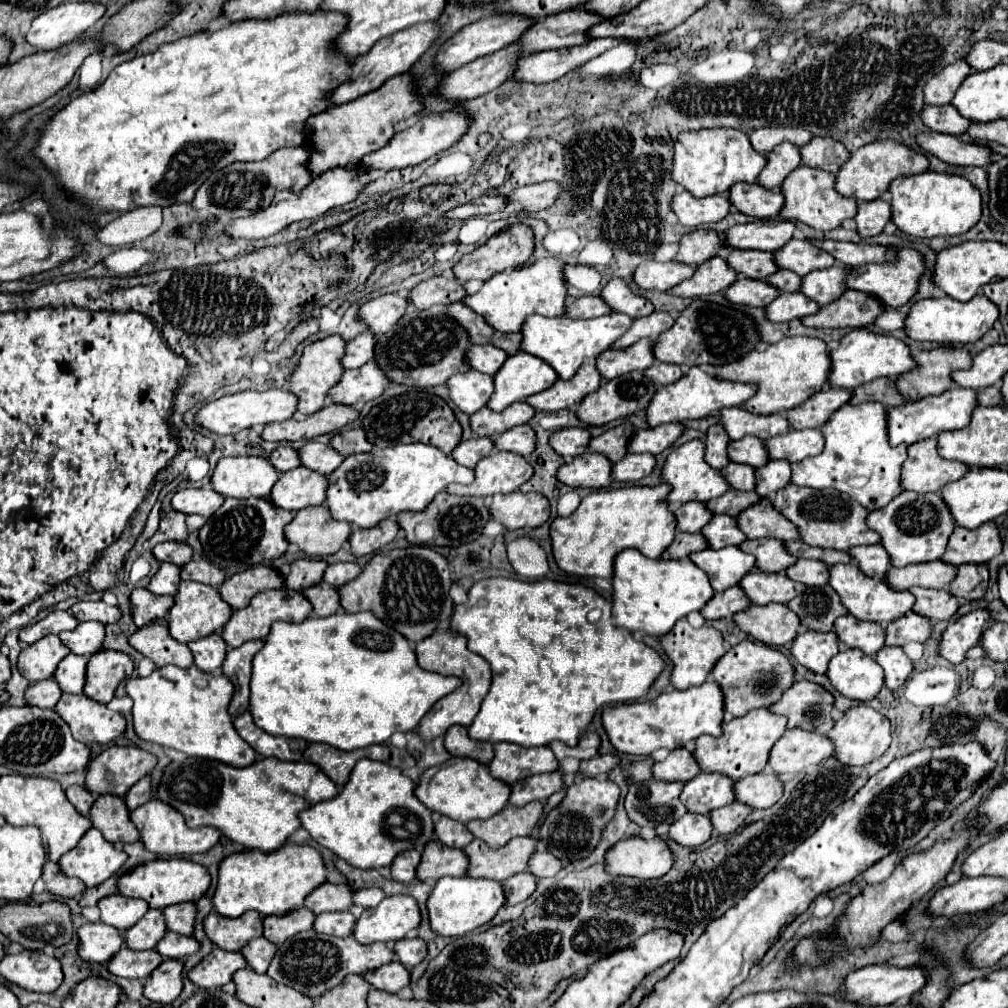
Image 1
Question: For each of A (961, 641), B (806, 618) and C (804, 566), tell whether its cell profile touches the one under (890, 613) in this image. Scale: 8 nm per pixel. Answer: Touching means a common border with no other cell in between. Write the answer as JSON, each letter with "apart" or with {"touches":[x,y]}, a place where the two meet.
{"A":"apart","B":{"touches":[839,597]},"C":{"touches":[828,575]}}

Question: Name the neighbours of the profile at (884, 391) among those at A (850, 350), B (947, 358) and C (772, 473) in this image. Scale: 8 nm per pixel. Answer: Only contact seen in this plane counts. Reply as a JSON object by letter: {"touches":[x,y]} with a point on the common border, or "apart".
{"A":{"touches":[872,380]},"B":{"touches":[898,391]},"C":"apart"}

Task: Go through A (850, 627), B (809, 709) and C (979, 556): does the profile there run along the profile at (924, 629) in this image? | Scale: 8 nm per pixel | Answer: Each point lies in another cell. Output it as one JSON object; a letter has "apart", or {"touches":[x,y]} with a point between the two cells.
{"A":{"touches":[884,636]},"B":"apart","C":"apart"}

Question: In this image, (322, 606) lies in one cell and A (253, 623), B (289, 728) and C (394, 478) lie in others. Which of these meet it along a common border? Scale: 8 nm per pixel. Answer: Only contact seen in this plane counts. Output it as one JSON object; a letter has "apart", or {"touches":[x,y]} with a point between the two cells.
{"A":{"touches":[308,602]},"B":{"touches":[326,616]},"C":"apart"}

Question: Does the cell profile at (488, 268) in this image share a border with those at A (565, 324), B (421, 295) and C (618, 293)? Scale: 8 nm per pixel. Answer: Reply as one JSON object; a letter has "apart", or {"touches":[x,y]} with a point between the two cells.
{"A":"apart","B":{"touches":[456,279]},"C":"apart"}

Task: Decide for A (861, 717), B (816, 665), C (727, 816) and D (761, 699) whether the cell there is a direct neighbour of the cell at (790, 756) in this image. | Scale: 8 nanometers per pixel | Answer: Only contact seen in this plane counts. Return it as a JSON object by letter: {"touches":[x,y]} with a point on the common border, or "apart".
{"A":{"touches":[831,743]},"B":"apart","C":"apart","D":"apart"}

